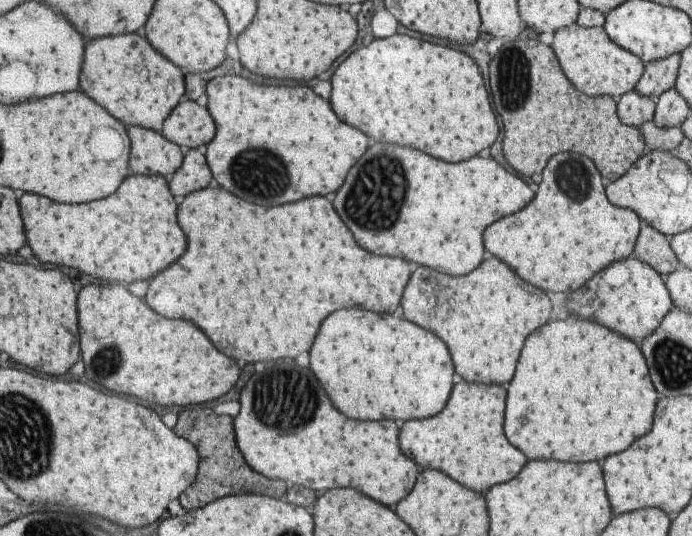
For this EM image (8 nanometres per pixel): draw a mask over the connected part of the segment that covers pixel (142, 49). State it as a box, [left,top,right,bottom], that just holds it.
[79,34,185,134]

